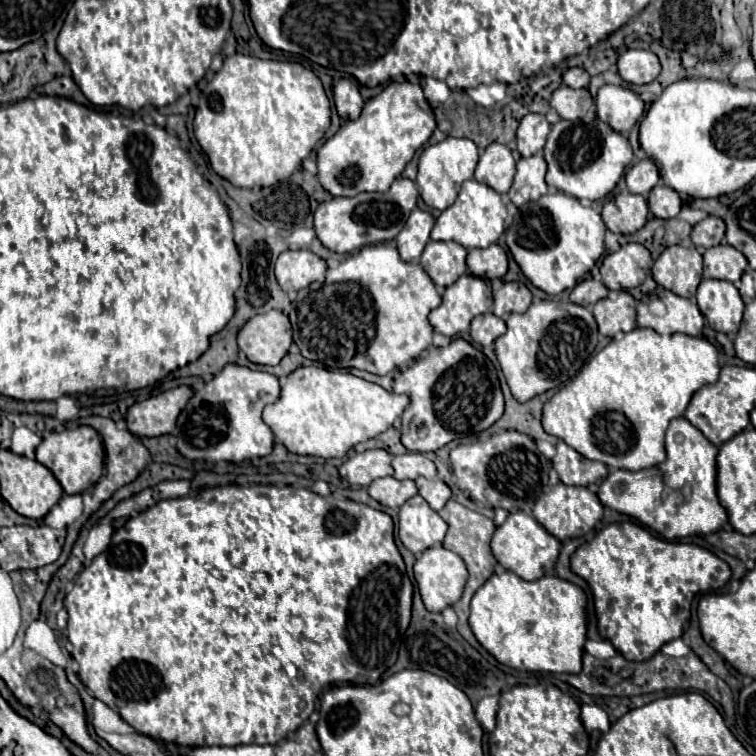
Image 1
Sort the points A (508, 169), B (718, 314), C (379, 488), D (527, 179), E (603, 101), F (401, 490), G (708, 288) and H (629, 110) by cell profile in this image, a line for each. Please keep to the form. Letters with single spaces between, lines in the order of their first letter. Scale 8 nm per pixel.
A
B G
C F
D
E H

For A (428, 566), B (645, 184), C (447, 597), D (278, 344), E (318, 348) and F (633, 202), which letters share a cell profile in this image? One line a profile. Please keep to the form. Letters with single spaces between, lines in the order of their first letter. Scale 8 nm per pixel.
A C
B
D
E
F

